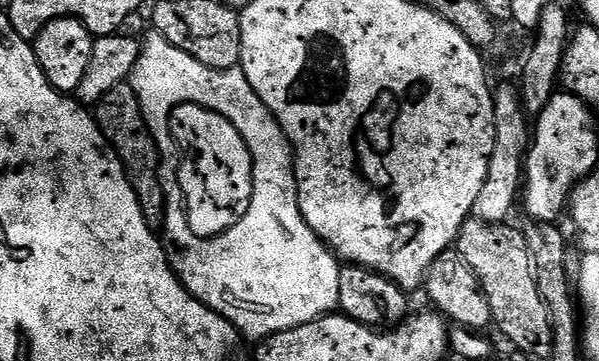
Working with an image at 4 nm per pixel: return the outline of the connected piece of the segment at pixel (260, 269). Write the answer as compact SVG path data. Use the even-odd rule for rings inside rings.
M153 31L141 41L141 54L133 68L131 84L139 99L139 107L143 111L143 119L147 123L149 133L155 139L158 150L164 153L161 158L161 186L165 192L163 241L167 246L169 265L186 291L219 315L223 315L223 319L232 323L242 338L250 342L253 340L253 343L260 343L271 335L332 314L341 304L339 275L342 266L333 250L318 239L315 231L311 231L311 227L303 219L303 215L295 211L297 175L293 168L293 147L289 144L287 135L281 129L275 115L265 106L263 99L255 95L255 87L247 83L245 72L240 67L236 69L203 67L199 59L191 59L187 51L179 51L179 47L171 44L162 33ZM176 101L205 101L205 105L221 109L221 113L225 113L237 124L237 129L245 132L245 138L249 140L253 155L257 157L257 166L253 169L257 172L255 203L246 211L243 219L235 223L235 227L231 227L226 233L220 233L217 237L195 235L189 226L189 216L185 213L185 196L179 187L177 158L179 150L165 126L169 109Z

